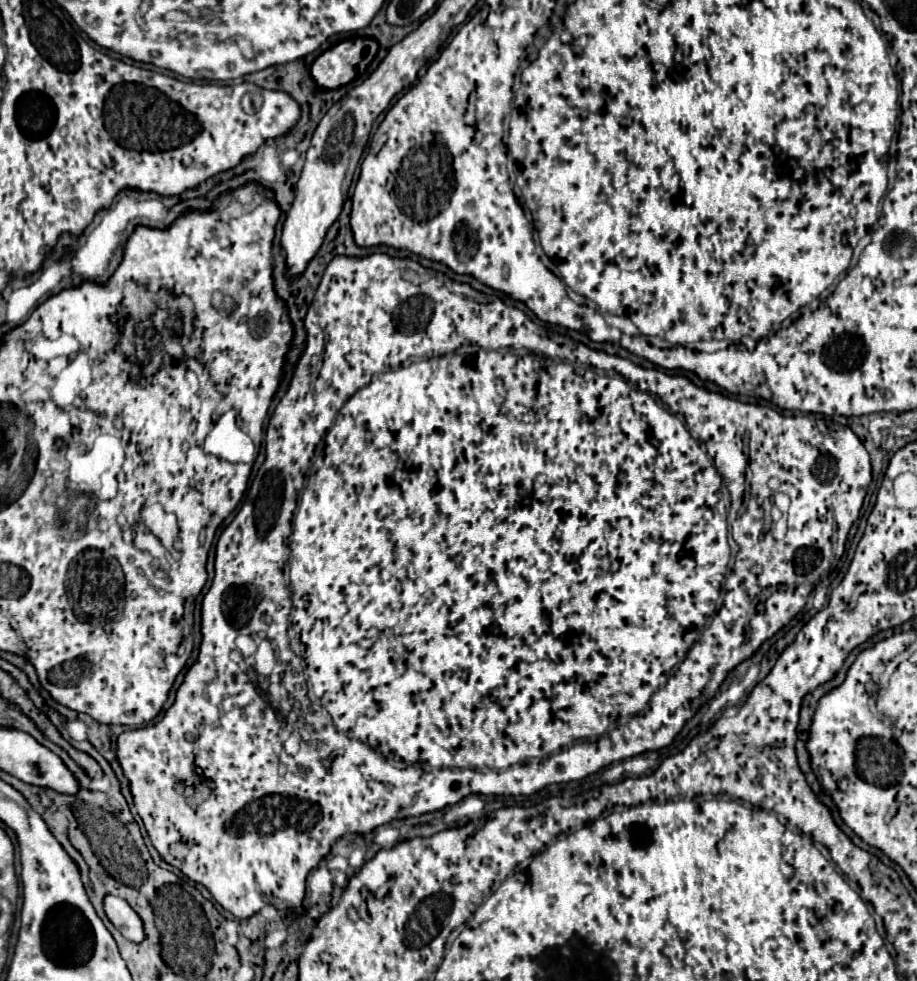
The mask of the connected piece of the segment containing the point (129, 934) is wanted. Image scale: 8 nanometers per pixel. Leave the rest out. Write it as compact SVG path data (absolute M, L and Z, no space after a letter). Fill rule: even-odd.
M106 896L104 908L112 924L122 932L124 938L140 944L144 940L144 924L142 918L130 908L130 904L118 896Z

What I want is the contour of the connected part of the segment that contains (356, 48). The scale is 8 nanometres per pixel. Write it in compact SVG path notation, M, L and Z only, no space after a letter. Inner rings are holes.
M350 38L320 54L312 64L312 78L320 88L340 88L356 78L356 66L362 58L364 40Z

